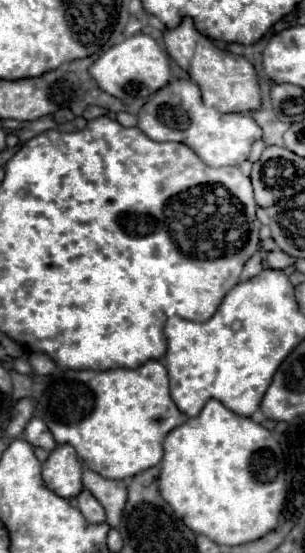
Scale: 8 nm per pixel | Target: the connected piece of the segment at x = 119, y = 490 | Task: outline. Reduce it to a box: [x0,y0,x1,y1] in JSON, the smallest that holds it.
[82,470,126,528]

